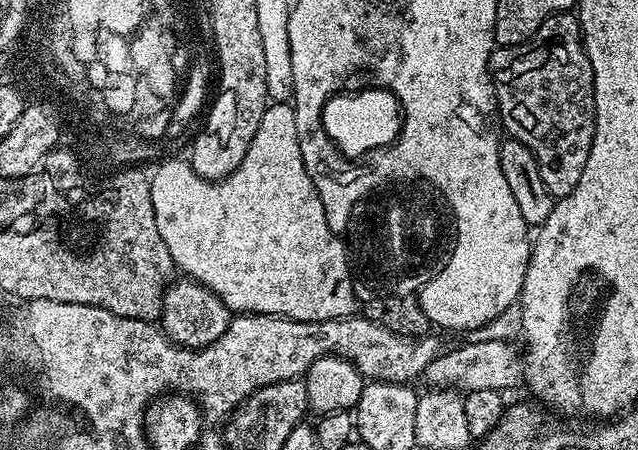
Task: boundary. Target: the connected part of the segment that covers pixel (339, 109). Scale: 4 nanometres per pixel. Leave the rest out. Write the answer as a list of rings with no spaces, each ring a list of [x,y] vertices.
[[[374,85],[355,95],[338,93],[330,96],[328,102],[322,104],[322,123],[326,135],[334,146],[340,149],[342,156],[349,159],[372,154],[388,147],[394,142],[403,129],[403,113],[400,100],[388,88]]]

